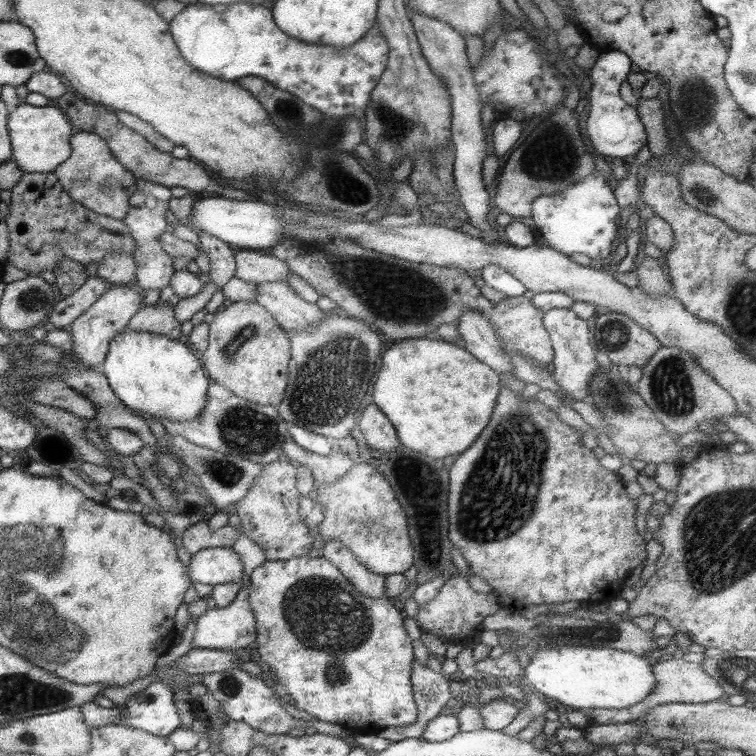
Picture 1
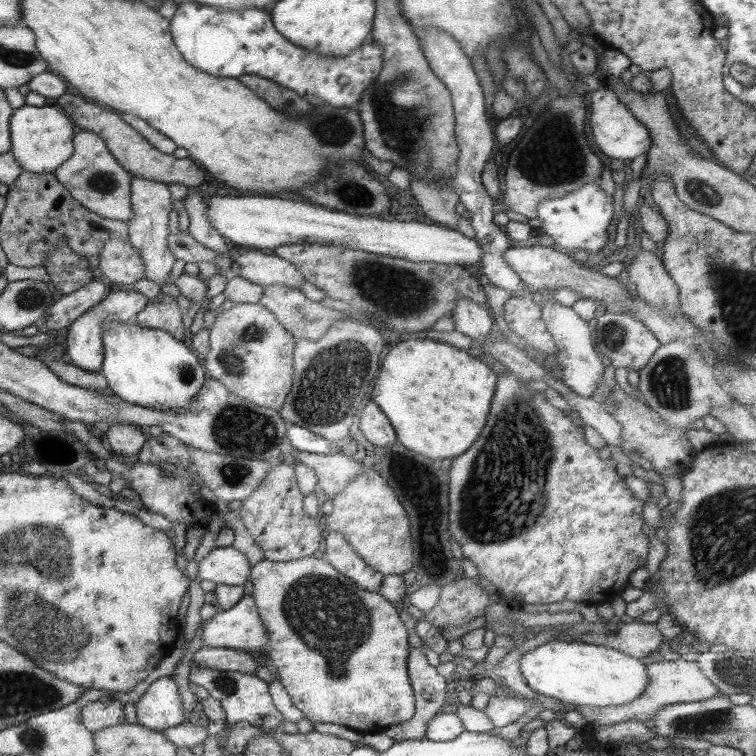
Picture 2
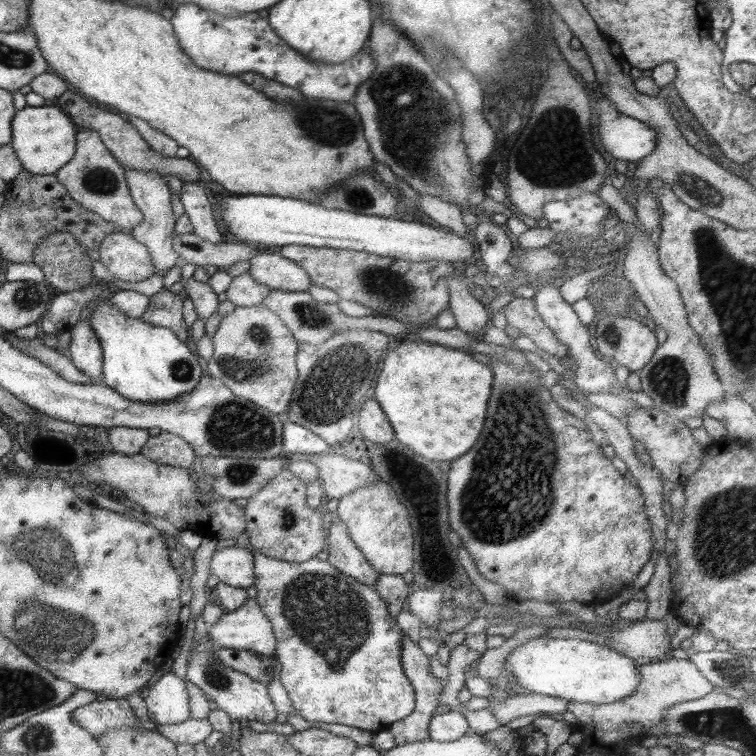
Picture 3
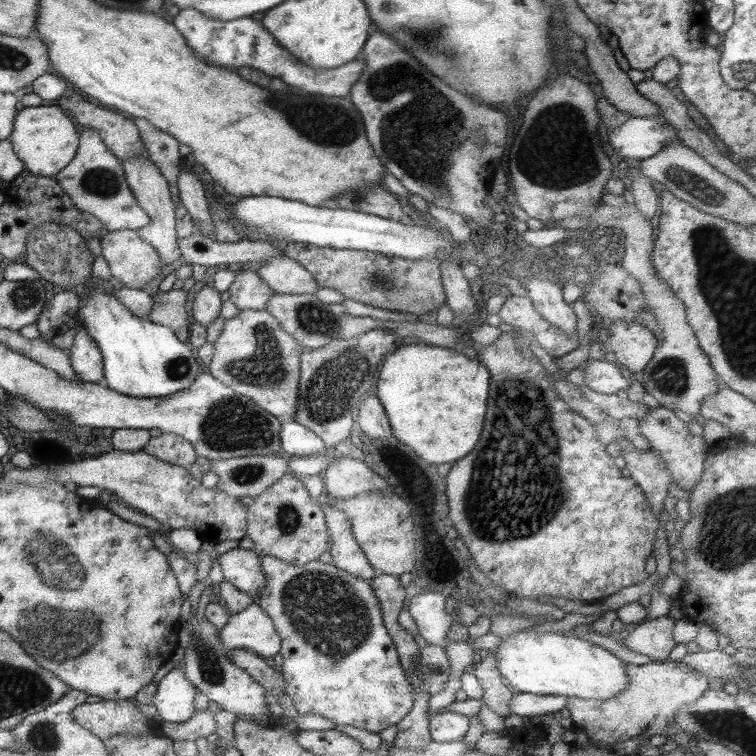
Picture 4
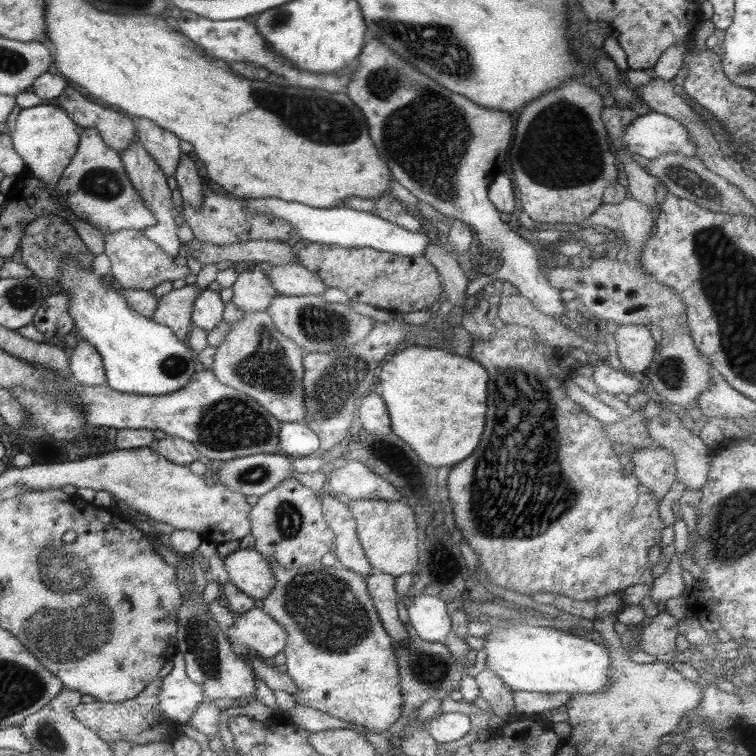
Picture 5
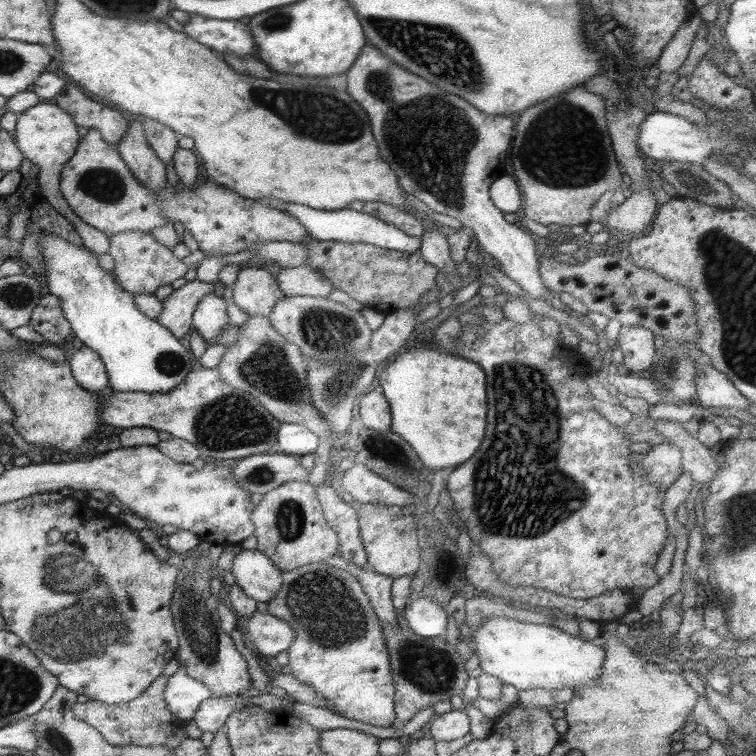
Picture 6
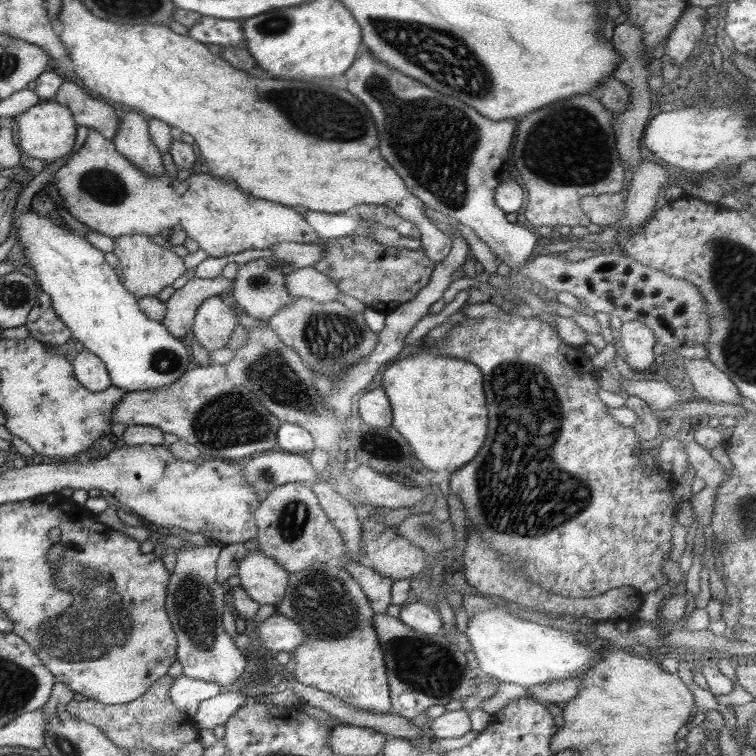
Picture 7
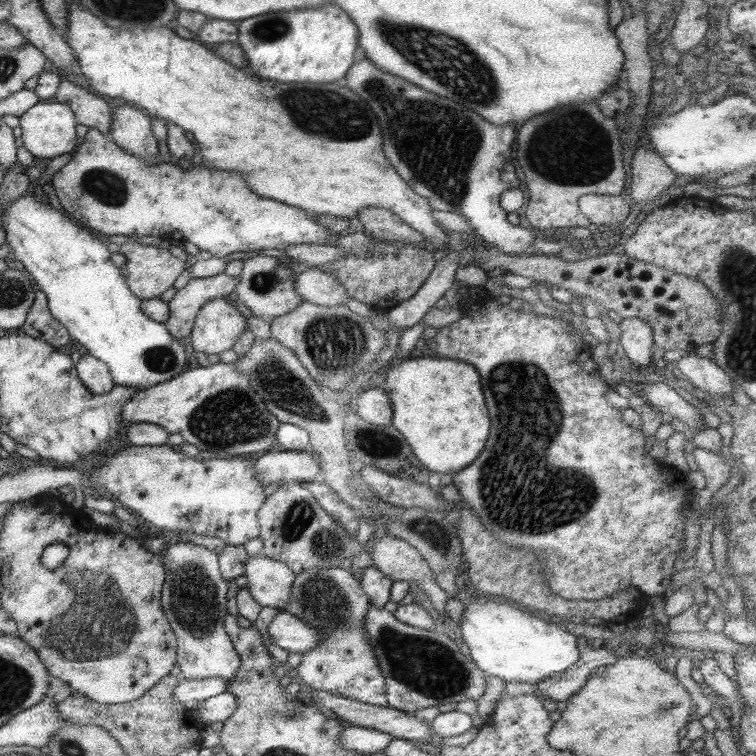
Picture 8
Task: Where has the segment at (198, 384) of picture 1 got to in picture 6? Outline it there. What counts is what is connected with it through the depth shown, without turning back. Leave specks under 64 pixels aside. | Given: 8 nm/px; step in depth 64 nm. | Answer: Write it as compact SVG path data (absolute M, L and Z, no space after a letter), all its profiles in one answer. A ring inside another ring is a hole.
M46 232L37 244L42 249L50 294L59 298L73 335L103 360L112 390L167 393L198 366L192 352L170 330L138 310L133 294L120 286L112 272L100 268L94 252Z

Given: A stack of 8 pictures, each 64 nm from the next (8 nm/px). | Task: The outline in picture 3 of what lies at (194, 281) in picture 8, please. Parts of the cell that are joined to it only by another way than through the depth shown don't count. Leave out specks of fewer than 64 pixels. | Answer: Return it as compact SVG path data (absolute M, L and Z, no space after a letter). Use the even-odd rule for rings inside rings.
M160 291L150 297L148 310L141 316L141 320L152 326L162 326L174 332L180 342L190 341L190 327L184 321L180 293Z

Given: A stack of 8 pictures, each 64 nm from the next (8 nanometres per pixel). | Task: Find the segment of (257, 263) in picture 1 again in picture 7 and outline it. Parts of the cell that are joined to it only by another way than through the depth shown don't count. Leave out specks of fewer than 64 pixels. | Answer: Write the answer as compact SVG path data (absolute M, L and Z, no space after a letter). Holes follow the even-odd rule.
M313 267L296 269L285 275L285 281L293 297L309 298L314 302L334 302L341 292L332 278Z

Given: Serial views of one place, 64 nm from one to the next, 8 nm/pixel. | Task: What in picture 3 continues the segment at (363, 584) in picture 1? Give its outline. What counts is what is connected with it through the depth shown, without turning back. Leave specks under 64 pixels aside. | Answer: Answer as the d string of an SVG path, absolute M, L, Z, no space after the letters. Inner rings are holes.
M328 515L328 559L340 572L362 584L375 586L380 573L366 560L356 543L349 537L347 526L338 517Z

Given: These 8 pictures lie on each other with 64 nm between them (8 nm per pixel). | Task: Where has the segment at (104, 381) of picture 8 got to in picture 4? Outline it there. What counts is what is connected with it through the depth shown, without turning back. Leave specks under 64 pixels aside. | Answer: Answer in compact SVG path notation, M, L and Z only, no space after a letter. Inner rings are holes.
M78 329L70 358L78 380L90 383L104 382L103 356L98 345L83 329Z

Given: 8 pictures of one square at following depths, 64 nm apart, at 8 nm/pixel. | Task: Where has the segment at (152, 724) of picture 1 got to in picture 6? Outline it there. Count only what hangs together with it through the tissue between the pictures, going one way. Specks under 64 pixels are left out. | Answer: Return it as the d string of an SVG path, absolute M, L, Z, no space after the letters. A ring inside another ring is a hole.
M179 659L178 662L178 671L168 678L164 700L176 718L189 722L196 715L200 704L212 697L212 692L208 686L188 677L184 662Z

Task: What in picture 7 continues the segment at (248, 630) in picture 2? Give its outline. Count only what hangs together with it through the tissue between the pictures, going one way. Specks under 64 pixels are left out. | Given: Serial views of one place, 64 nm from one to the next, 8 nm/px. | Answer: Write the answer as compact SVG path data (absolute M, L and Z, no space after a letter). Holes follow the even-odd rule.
M276 612L268 619L258 623L256 634L260 638L260 644L272 652L289 652L297 649L305 642L307 634L303 628L293 620Z

